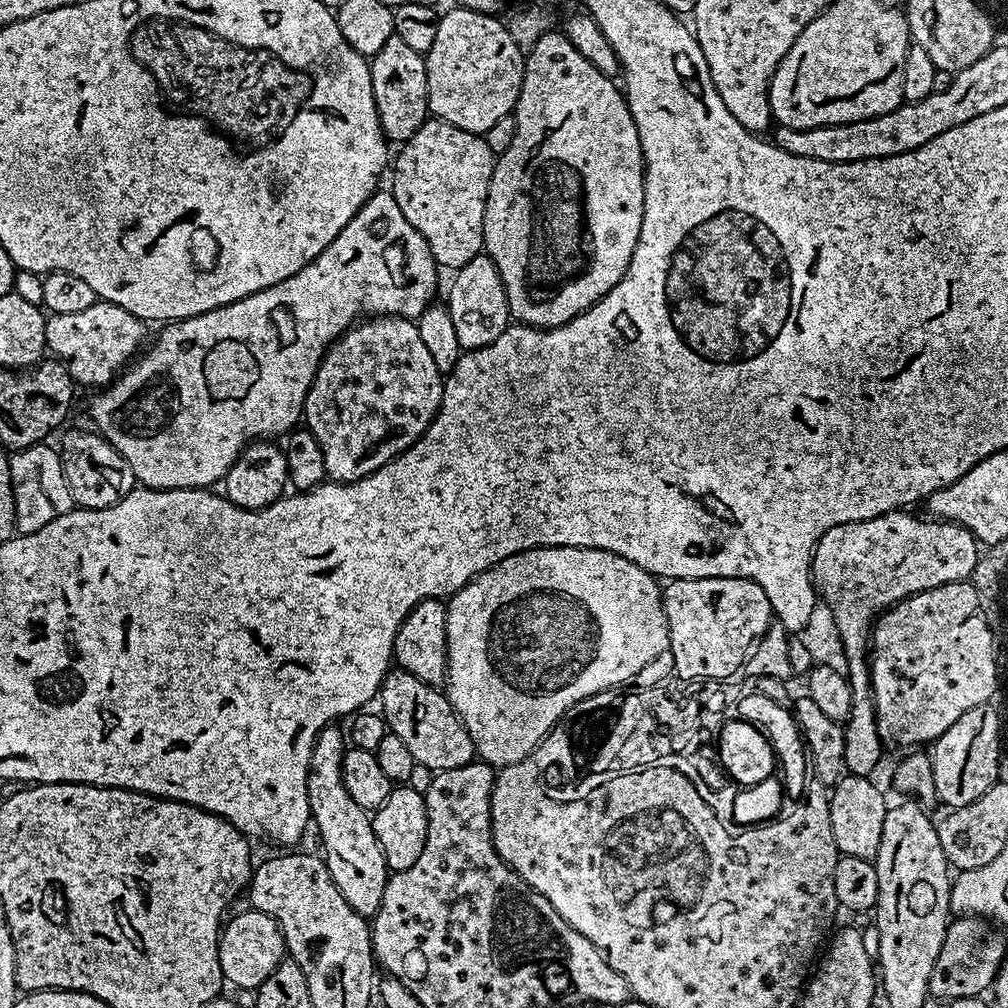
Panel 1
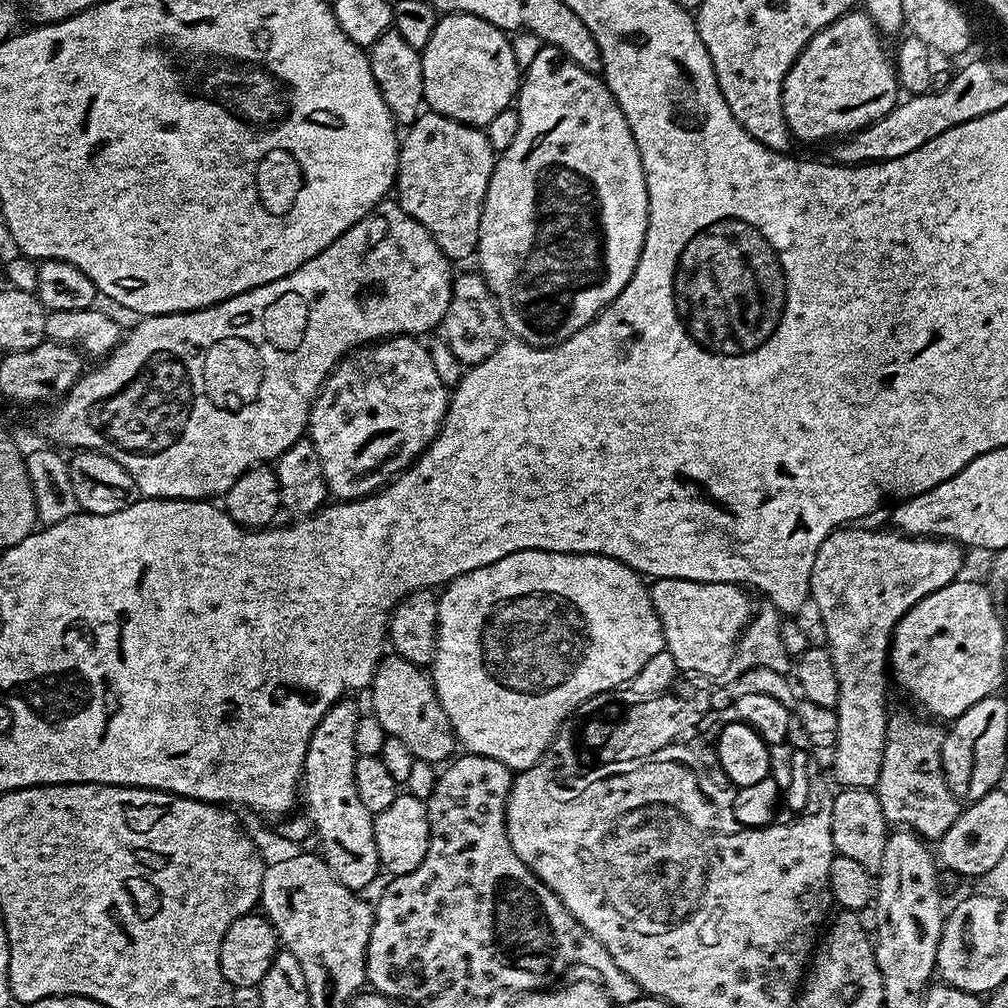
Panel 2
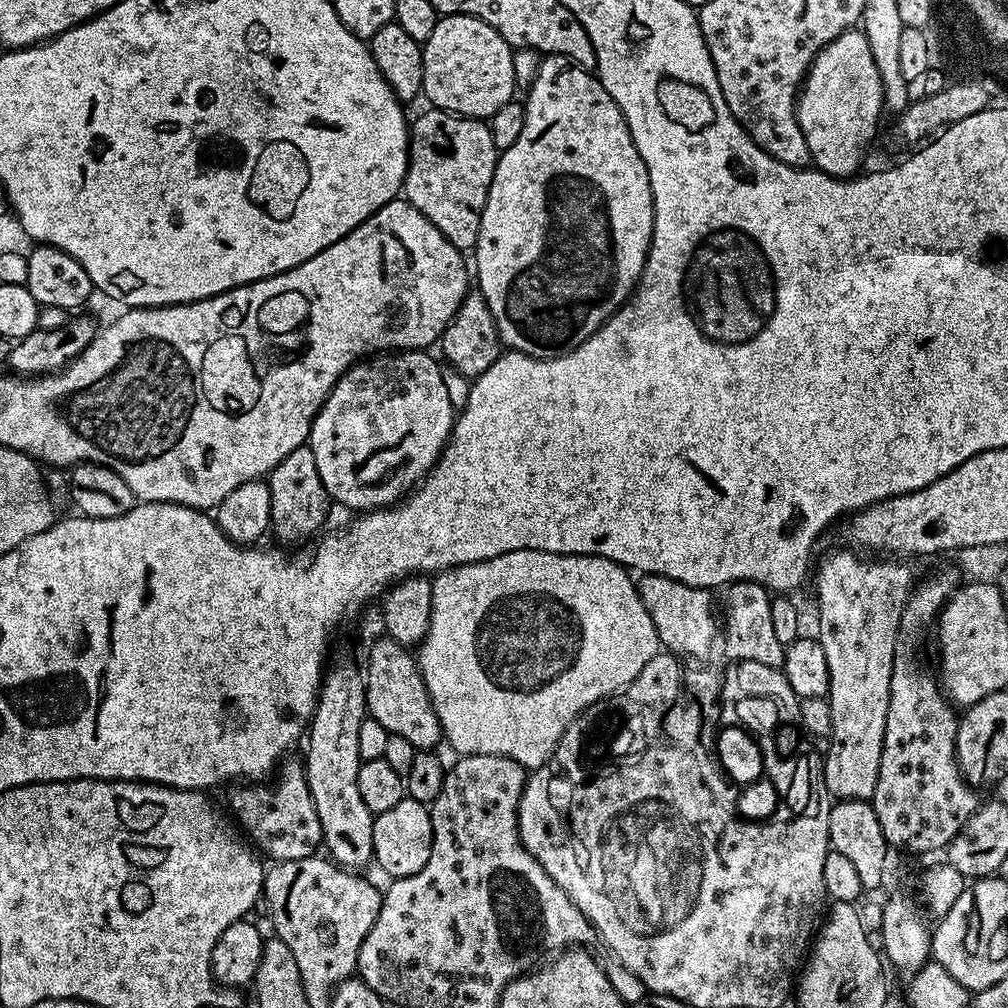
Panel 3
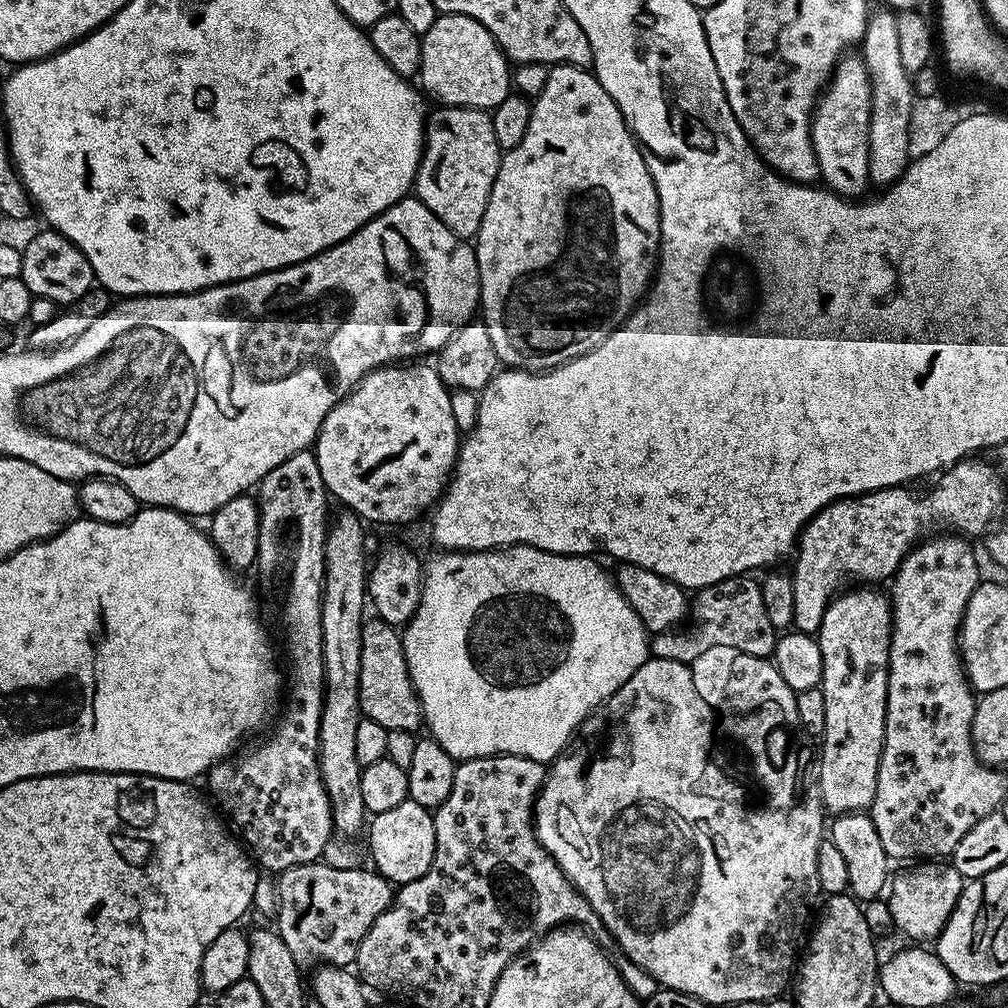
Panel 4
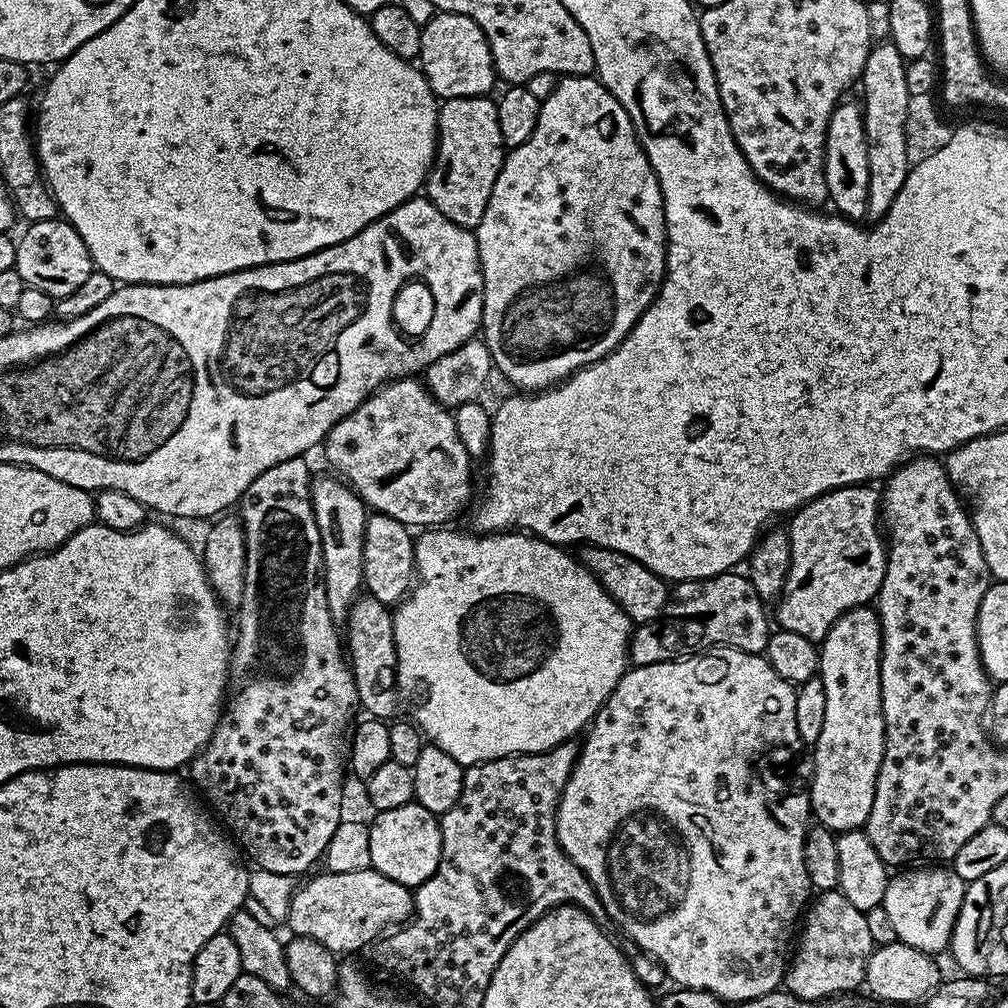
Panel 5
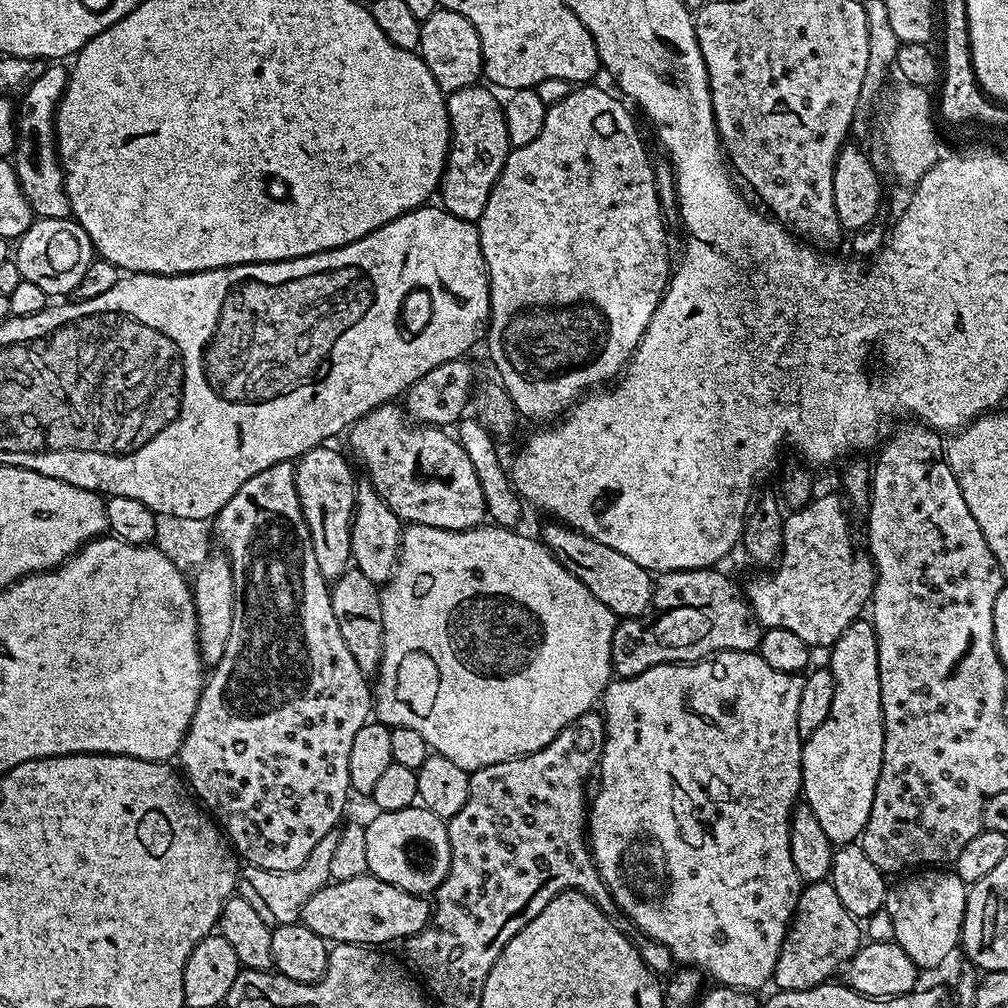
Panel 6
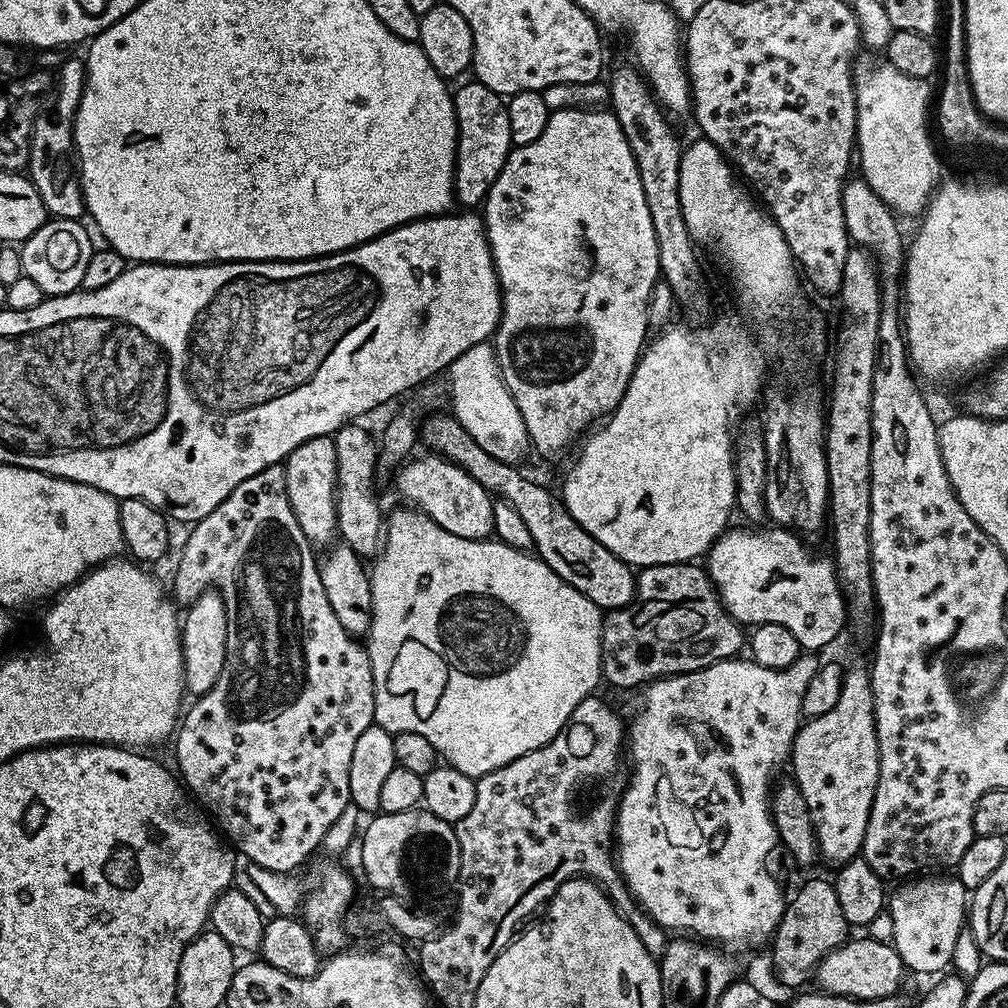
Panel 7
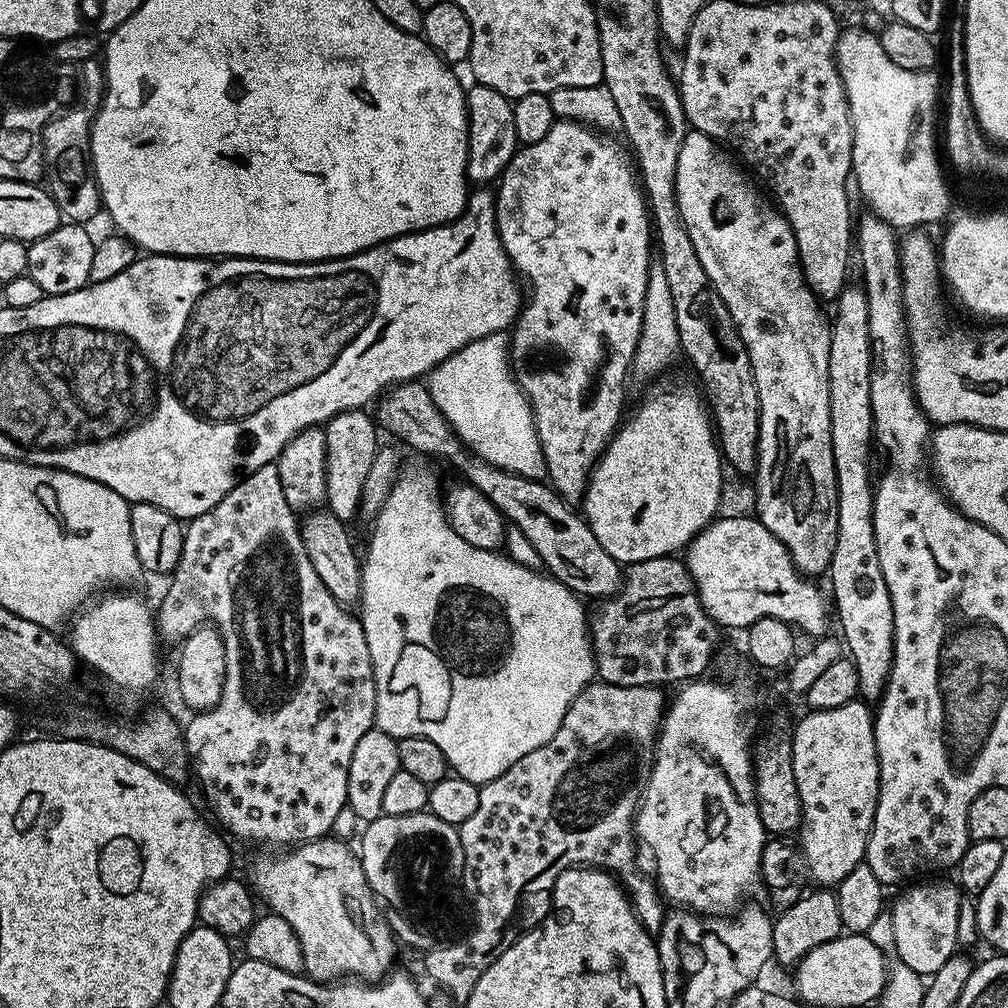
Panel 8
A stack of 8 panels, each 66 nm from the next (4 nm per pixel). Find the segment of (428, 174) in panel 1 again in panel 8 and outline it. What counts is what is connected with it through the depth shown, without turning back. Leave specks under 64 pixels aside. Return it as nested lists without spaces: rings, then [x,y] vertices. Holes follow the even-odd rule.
[[[473,83],[471,87],[464,97],[468,111],[468,179],[473,185],[488,186],[499,181],[512,156],[518,151],[513,101],[498,94],[498,90],[490,90],[490,86],[485,84]]]

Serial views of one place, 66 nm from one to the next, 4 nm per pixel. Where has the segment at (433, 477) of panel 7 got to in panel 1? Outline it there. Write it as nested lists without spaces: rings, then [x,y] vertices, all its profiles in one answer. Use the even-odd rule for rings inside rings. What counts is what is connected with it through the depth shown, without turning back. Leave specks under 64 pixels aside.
[[[373,316],[364,318],[355,326],[342,333],[335,344],[329,346],[328,351],[320,360],[318,370],[314,374],[314,382],[304,399],[303,423],[318,438],[318,446],[322,446],[322,458],[324,459],[324,471],[329,481],[338,484],[349,484],[355,480],[366,478],[374,474],[386,462],[390,462],[398,454],[405,452],[409,446],[428,429],[430,421],[436,417],[436,412],[440,409],[442,402],[442,390],[444,389],[444,376],[434,366],[434,357],[426,350],[426,345],[422,342],[422,334],[418,334],[418,326],[415,320],[404,320],[400,316]]]

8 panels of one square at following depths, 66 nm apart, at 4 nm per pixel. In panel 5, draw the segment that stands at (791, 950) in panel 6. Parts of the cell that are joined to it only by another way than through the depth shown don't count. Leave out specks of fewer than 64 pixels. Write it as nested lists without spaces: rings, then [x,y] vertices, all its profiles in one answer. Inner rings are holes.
[[[836,890],[820,892],[810,906],[799,929],[798,947],[784,977],[783,987],[803,1000],[827,1000],[829,996],[855,993],[856,984],[865,983],[864,948],[873,947],[870,926],[864,921],[866,913]]]

